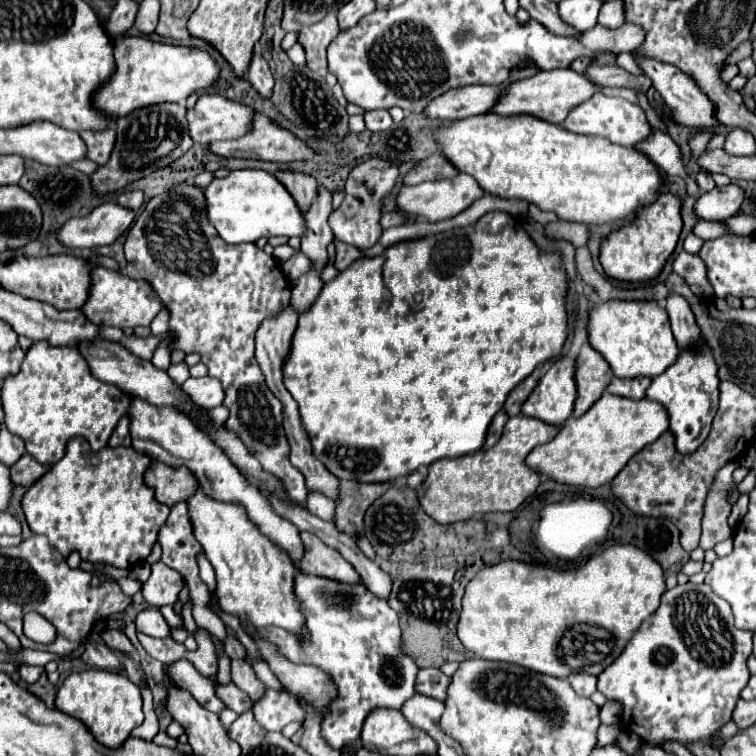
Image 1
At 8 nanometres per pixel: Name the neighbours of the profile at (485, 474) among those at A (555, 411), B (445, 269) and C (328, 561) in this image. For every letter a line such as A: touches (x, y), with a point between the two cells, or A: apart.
A: touches (539, 420)
B: touches (453, 457)
C: apart

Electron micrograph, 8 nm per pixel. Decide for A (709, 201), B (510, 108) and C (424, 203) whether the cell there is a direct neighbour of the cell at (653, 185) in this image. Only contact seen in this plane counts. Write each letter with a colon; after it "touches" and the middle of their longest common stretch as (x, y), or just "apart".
A: apart
B: touches (524, 114)
C: touches (475, 179)

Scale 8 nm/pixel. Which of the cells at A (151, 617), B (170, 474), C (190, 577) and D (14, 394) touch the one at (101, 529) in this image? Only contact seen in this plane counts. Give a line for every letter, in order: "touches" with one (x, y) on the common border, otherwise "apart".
A: apart
B: touches (153, 487)
C: touches (163, 524)
D: touches (81, 437)

